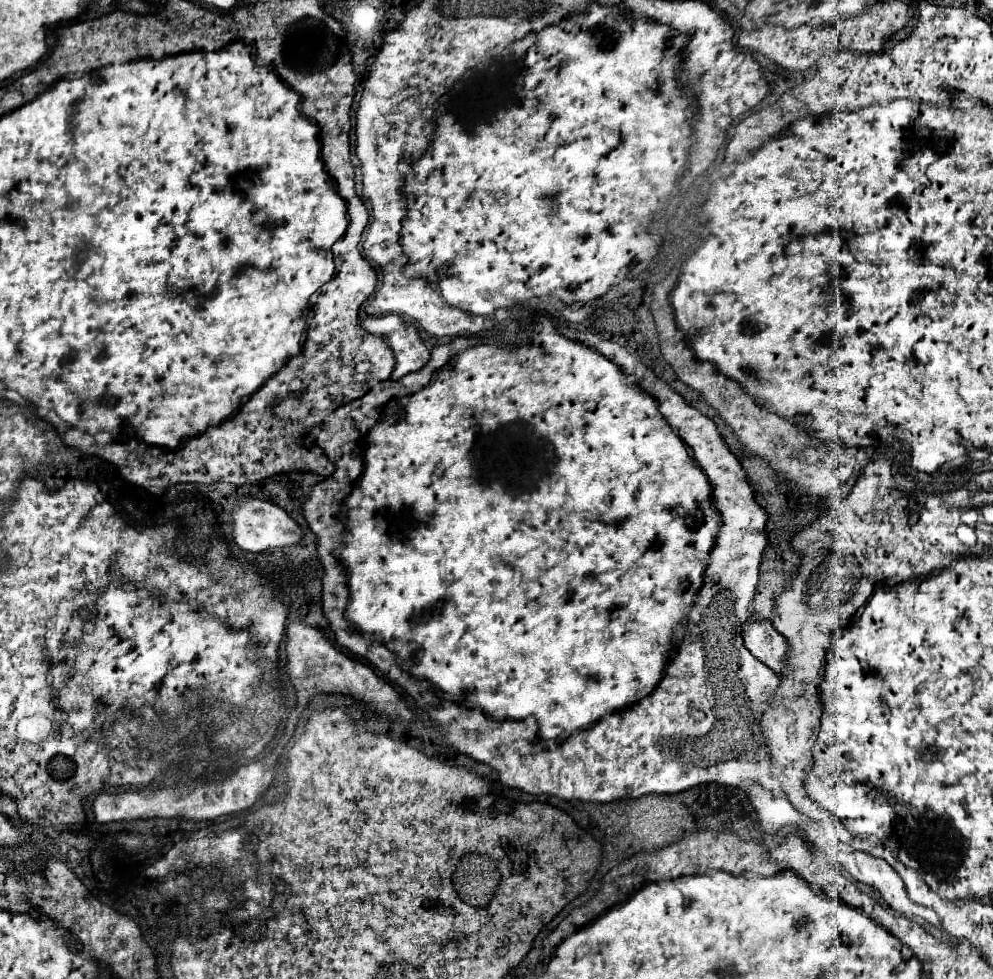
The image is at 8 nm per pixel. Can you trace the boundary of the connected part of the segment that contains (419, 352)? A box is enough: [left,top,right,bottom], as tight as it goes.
[362,315,430,381]

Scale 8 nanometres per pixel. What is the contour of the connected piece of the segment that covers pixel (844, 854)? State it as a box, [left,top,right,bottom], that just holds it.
[836,845,942,927]

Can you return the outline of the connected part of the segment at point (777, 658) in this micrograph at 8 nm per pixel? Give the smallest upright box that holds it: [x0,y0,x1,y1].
[742,617,788,675]

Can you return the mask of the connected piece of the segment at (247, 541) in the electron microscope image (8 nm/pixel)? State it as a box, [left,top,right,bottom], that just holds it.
[234,499,302,553]

